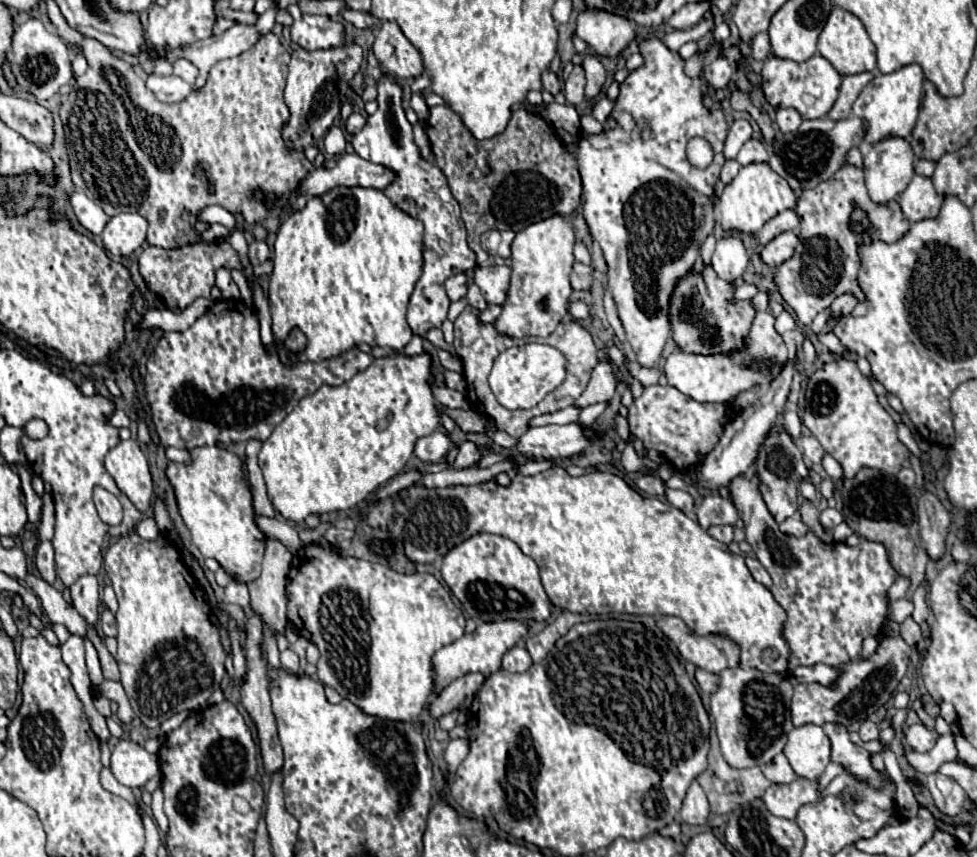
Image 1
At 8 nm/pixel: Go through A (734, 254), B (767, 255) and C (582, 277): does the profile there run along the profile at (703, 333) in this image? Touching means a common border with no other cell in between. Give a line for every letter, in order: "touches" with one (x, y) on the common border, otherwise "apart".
A: touches (718, 276)
B: apart
C: apart

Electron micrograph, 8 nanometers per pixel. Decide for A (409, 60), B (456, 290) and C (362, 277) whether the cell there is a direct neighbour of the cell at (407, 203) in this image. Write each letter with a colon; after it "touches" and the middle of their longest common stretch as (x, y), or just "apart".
A: touches (392, 75)
B: touches (447, 278)
C: touches (422, 253)

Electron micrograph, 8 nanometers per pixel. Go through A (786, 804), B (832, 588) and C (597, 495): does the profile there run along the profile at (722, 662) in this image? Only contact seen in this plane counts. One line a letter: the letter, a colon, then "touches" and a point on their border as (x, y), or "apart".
A: apart
B: apart
C: touches (706, 634)

